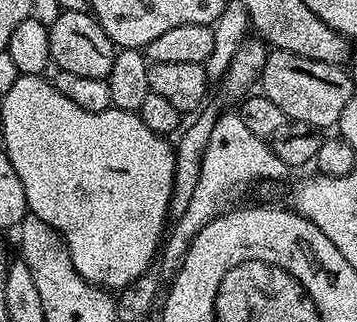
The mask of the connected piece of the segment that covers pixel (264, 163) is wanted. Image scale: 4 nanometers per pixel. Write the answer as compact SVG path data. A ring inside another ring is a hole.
M238 112L220 113L213 124L213 136L209 136L209 144L201 160L201 176L197 179L197 192L193 192L189 208L185 208L185 212L174 219L173 225L166 231L161 243L161 253L157 258L157 273L160 279L174 279L175 273L179 271L179 265L187 255L188 246L195 239L195 234L201 232L205 224L219 217L221 211L228 205L226 202L242 186L247 186L250 182L259 182L262 178L283 178L287 173L289 167L274 154L264 139L253 136L253 132L245 128L245 123L242 122Z

